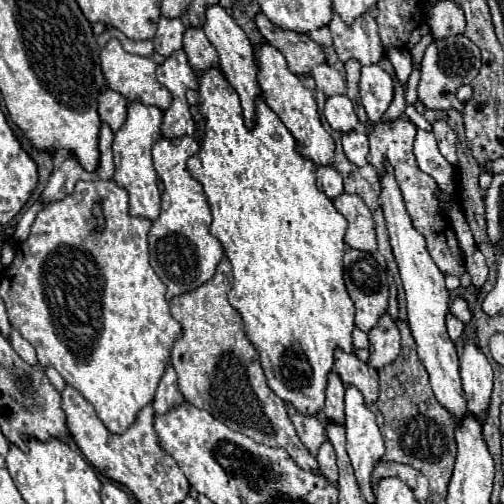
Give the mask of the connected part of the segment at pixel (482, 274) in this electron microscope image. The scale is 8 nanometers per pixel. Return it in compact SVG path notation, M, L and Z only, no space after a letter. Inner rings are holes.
M475 251L475 253L473 253L471 257L467 257L465 261L467 261L467 273L469 273L471 279L473 279L475 289L481 291L483 283L487 281L487 265L485 265L485 257L483 257L479 251Z

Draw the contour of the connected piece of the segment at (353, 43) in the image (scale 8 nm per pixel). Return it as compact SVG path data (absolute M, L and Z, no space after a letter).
M335 13L329 23L329 29L333 35L333 47L337 51L337 57L343 63L355 59L361 65L373 65L379 63L379 59L385 55L377 23L369 13L355 19L355 25L351 27L343 25L339 15Z

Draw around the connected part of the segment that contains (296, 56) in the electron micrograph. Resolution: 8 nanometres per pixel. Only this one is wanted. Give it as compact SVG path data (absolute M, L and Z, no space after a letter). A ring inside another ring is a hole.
M259 13L255 17L255 25L257 25L259 33L267 39L267 43L283 53L289 69L295 75L309 73L315 65L325 63L323 49L315 41L311 41L309 35L273 25L263 13Z

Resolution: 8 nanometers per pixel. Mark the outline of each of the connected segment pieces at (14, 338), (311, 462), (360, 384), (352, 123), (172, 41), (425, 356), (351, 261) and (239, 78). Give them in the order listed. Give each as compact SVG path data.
M13 327L11 329L11 335L9 335L11 339L11 347L19 353L19 357L23 357L23 361L27 361L29 365L37 365L37 355L35 355L35 349L33 349L33 345Z
M223 257L209 283L169 301L173 319L183 327L183 335L175 341L171 351L171 365L179 377L179 391L185 401L197 409L209 411L229 429L239 431L261 445L287 449L287 453L291 453L291 457L295 457L303 469L315 469L315 473L319 473L315 457L307 453L305 445L295 433L295 427L291 425L285 403L267 387L263 369L259 365L259 355L245 337L239 313L227 301L231 283L231 263Z
M335 349L335 373L341 377L343 385L353 385L361 391L365 405L371 407L379 397L379 383L373 377L367 363L359 361L353 353L343 353Z
M347 95L327 97L323 115L325 115L327 123L329 123L335 131L341 131L341 133L349 133L349 131L353 131L353 129L359 125L359 121L357 121L357 117L355 117L353 103L349 101Z
M159 19L159 29L153 37L155 51L163 57L169 57L171 53L183 49L183 33L187 31L185 23L181 19Z
M391 169L381 177L381 201L383 201L383 213L389 229L389 239L393 247L395 261L399 265L401 281L405 287L405 299L407 299L407 313L409 313L409 327L413 333L413 339L417 343L417 355L423 367L429 373L429 381L433 387L433 393L437 401L451 413L451 417L459 423L467 415L465 397L461 389L461 375L459 375L459 357L455 351L455 343L449 339L445 329L445 315L449 311L449 291L445 289L445 277L439 271L439 267L433 263L427 247L425 237L417 233L411 225L411 219L405 211L403 197L399 191L399 185L395 177L391 177Z
M347 249L345 251L345 287L349 291L349 297L355 303L355 325L369 333L371 327L377 325L381 315L387 311L387 301L389 301L389 285L387 285L387 273L381 269L377 259L371 253L363 253L357 249Z
M213 5L213 7L207 9L207 21L203 25L203 31L219 53L219 63L221 63L221 71L223 71L225 79L231 83L231 87L237 91L237 95L241 99L245 125L249 129L253 129L253 125L255 125L255 99L261 97L261 87L259 87L259 81L257 81L257 69L259 67L257 67L257 61L255 61L255 49L253 49L251 41L241 31L241 27L233 21L233 17L229 17L225 13L225 9L221 5Z

